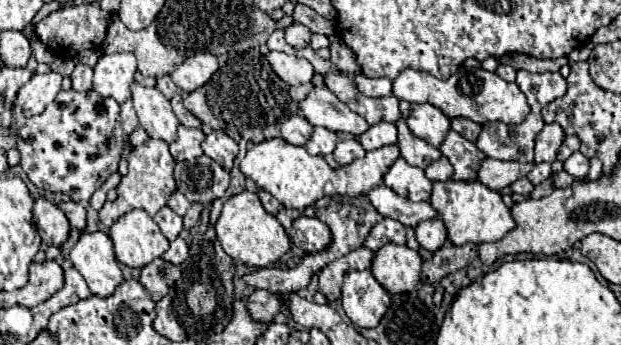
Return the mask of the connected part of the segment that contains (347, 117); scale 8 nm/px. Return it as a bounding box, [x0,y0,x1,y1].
[299,74,369,136]

